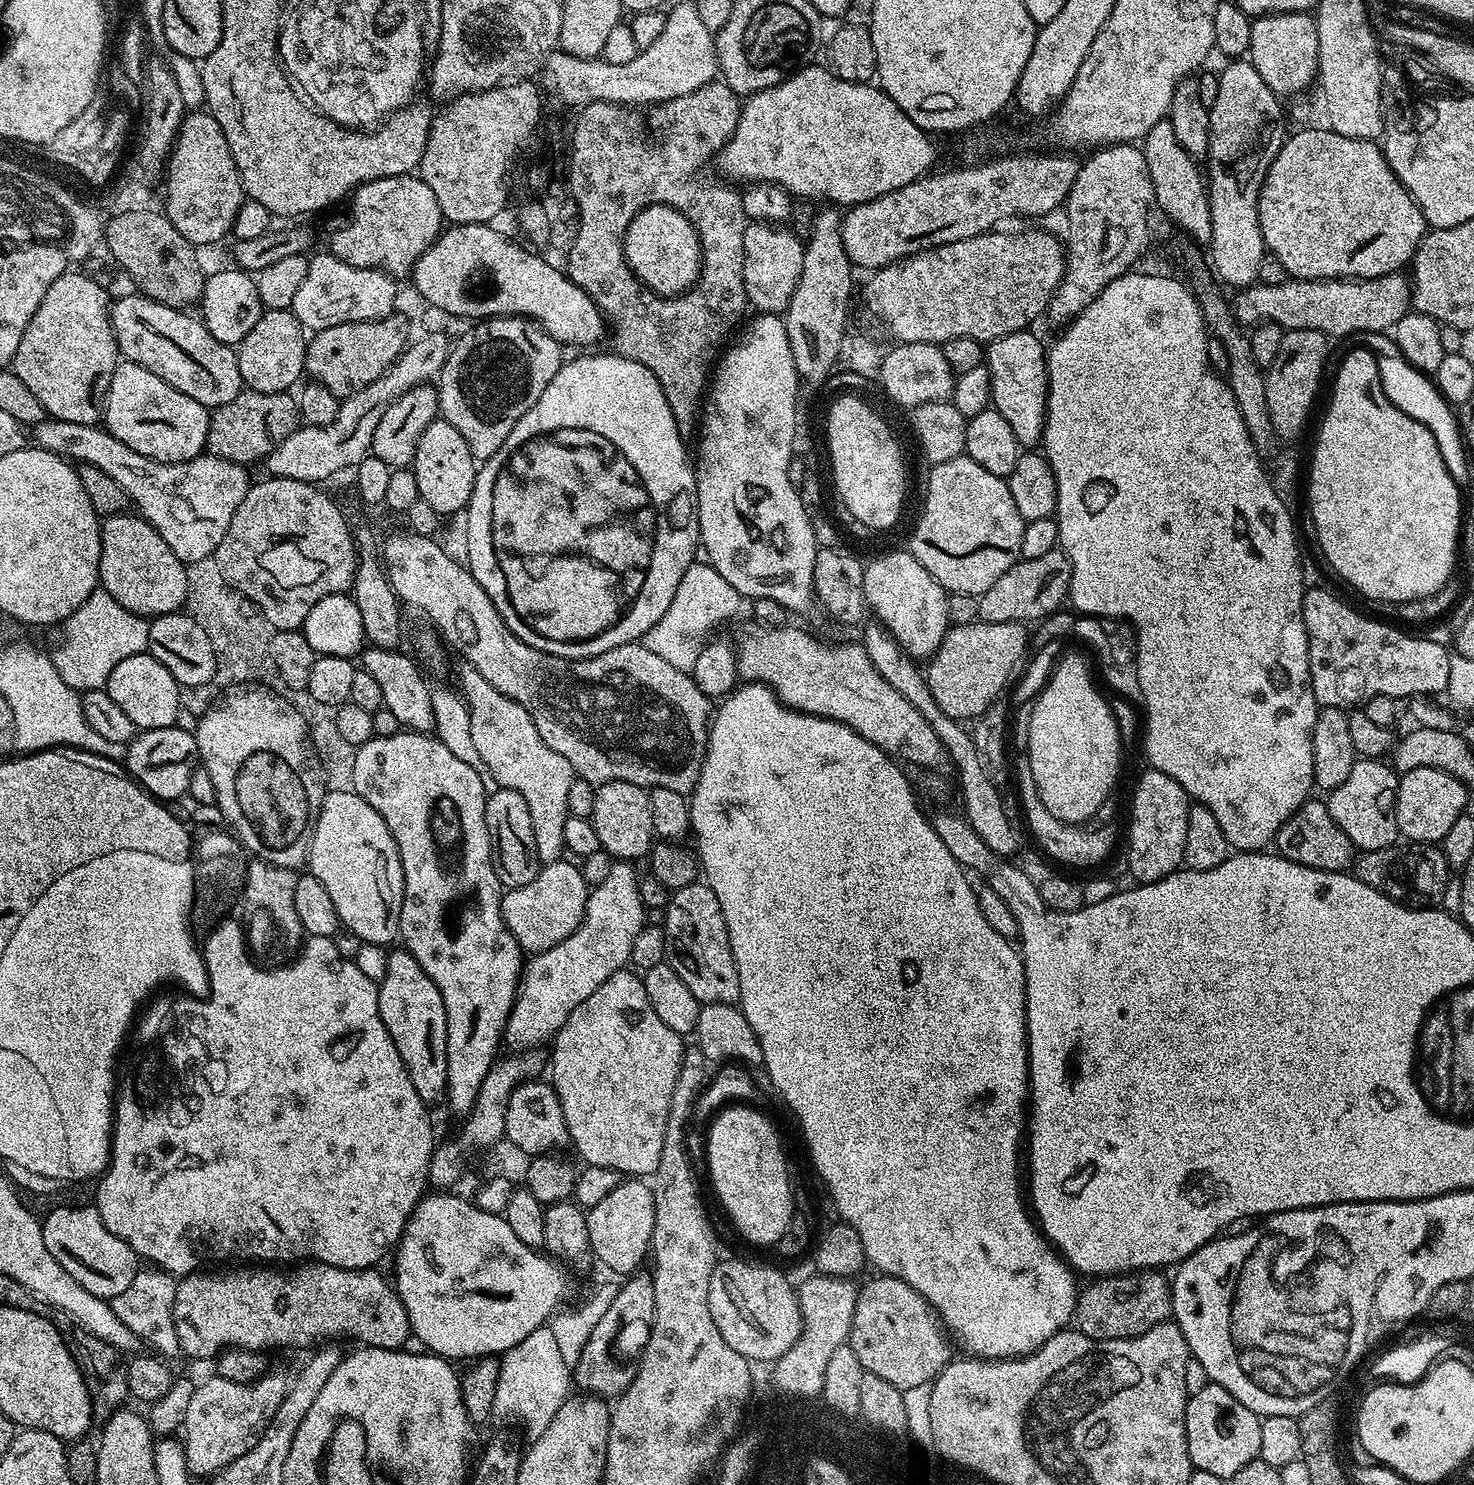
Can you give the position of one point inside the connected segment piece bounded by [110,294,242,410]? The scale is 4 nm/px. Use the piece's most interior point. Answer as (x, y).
(178, 348)

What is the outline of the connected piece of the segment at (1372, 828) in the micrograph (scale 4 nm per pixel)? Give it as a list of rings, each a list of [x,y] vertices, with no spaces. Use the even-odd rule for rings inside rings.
[[[1360,758],[1350,770],[1342,786],[1327,793],[1326,803],[1330,818],[1350,838],[1353,849],[1360,852],[1391,848],[1397,843],[1396,791],[1400,776],[1391,763],[1380,758]]]

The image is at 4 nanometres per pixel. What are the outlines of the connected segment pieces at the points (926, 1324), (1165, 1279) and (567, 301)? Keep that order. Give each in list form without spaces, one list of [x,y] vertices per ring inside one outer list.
[[[883,1274],[857,1289],[848,1344],[865,1372],[879,1376],[900,1391],[931,1383],[952,1358],[951,1343],[928,1300],[896,1276]]]
[[[1140,1269],[1093,1279],[1079,1289],[1074,1313],[1075,1327],[1095,1340],[1137,1337],[1153,1326],[1167,1323],[1172,1316],[1172,1289],[1169,1277],[1159,1269]]]
[[[491,223],[487,224],[453,224],[445,227],[441,231],[439,238],[432,243],[426,250],[426,254],[422,254],[422,258],[418,260],[415,268],[410,273],[410,280],[416,283],[416,292],[428,304],[433,304],[440,312],[449,312],[452,316],[473,316],[473,321],[479,322],[494,316],[523,316],[529,320],[533,320],[535,324],[545,328],[561,344],[561,346],[569,346],[568,344],[596,344],[600,339],[606,336],[606,321],[600,313],[600,307],[590,298],[590,294],[586,294],[586,290],[582,290],[568,277],[567,271],[555,268],[548,260],[543,260],[540,256],[535,256],[532,252],[527,252],[524,248],[519,248],[512,240],[507,240],[498,229],[492,228]]]

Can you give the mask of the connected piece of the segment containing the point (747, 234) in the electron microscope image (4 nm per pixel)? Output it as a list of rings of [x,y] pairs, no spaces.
[[[749,223],[744,231],[744,281],[749,305],[760,314],[780,314],[785,311],[798,286],[798,278],[802,274],[802,258],[804,257],[805,241],[800,240],[792,232],[787,232],[787,227],[775,224]]]

